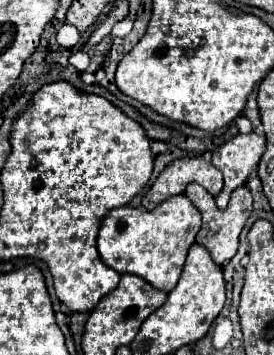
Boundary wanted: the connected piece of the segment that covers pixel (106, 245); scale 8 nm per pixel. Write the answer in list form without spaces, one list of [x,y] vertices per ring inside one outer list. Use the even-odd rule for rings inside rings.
[[[184,194],[172,196],[164,200],[154,210],[144,208],[114,208],[108,216],[104,216],[98,232],[98,252],[104,264],[114,268],[116,272],[132,272],[142,276],[154,288],[162,292],[170,292],[182,272],[182,264],[186,260],[188,248],[194,244],[194,238],[200,230],[200,212]]]

